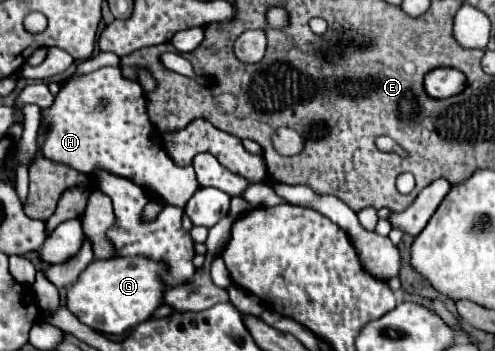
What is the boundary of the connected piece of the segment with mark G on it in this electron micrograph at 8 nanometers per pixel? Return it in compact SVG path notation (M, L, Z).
M136 255L136 257L114 257L106 261L92 261L88 269L80 275L80 279L68 289L68 309L84 323L90 325L96 331L102 333L114 333L122 335L124 331L136 327L142 321L148 321L154 311L164 303L164 293L166 293L166 283L164 275L168 273L168 265L162 261L154 261L146 255Z

